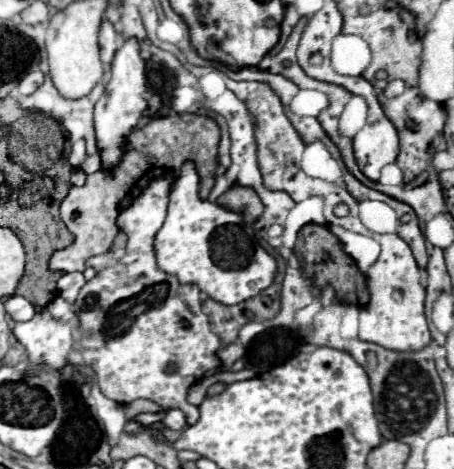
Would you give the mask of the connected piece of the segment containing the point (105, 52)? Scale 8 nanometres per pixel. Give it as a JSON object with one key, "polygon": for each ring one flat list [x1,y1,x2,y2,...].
{"polygon":[[103,19,101,29,99,29,99,47,101,47,101,61,109,65,117,51,117,33,107,19]]}

